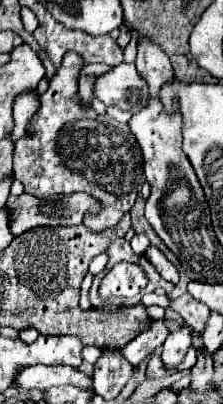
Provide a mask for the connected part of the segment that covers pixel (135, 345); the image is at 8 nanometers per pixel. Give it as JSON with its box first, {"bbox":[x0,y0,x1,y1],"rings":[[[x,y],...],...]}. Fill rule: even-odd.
{"bbox":[122,321,170,365],"rings":[[[156,321],[156,323],[152,323],[152,327],[148,331],[142,331],[136,339],[132,339],[132,343],[128,343],[122,349],[122,355],[132,365],[140,365],[150,353],[154,353],[154,349],[164,345],[168,335],[170,335],[170,331],[164,329],[164,325],[160,321]]]}

